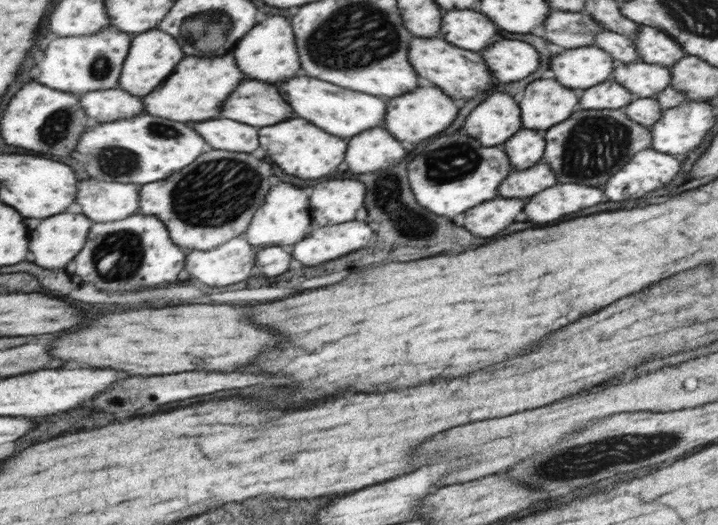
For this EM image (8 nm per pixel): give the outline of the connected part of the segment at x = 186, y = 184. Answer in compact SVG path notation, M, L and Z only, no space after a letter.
M212 150L170 180L142 185L141 212L161 217L178 245L190 250L212 250L246 232L254 212L262 206L264 196L274 184L270 178L274 178L274 172L262 159Z

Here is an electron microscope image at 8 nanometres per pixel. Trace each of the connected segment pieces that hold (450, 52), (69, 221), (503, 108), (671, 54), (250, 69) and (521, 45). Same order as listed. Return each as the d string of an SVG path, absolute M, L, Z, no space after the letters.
M414 38L414 44L410 44L410 60L414 60L414 68L418 68L422 78L438 84L438 88L446 88L446 93L458 100L472 100L492 86L492 76L480 54L456 48L440 38Z
M64 212L60 216L44 220L42 226L34 230L34 240L32 240L32 252L36 256L36 262L48 270L68 268L68 264L88 246L88 238L95 223L95 220L86 214L72 214L72 212Z
M492 94L466 118L466 134L486 147L501 146L520 130L520 108L508 94Z
M639 25L633 36L642 61L672 67L684 55L685 51L669 34L657 28Z
M268 16L262 20L262 24L258 24L258 28L254 28L254 32L250 32L250 36L246 36L238 48L234 48L234 56L238 56L238 64L242 64L242 72L246 72L250 80L262 80L270 84L286 82L300 70L292 26L284 16Z
M500 40L482 52L482 56L486 56L486 64L494 68L494 78L500 82L522 80L540 66L536 48L520 40Z

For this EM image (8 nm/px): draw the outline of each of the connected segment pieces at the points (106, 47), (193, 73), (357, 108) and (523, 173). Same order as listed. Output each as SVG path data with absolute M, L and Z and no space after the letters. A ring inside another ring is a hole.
M107 28L104 32L88 36L70 36L58 38L50 44L46 52L46 60L40 64L42 68L42 84L50 84L52 88L62 88L66 92L94 92L110 90L120 86L120 78L125 70L132 47L132 36L117 28ZM100 68L110 68L108 72L100 72Z
M232 54L218 56L218 58L196 58L188 56L180 66L178 72L162 86L158 92L146 96L146 108L150 114L164 116L178 122L202 122L220 116L220 108L224 100L234 92L234 88L244 80L244 74L234 62Z
M296 76L294 80L282 84L280 88L282 88L282 96L290 100L290 106L300 118L318 124L318 128L326 128L326 132L334 132L334 136L352 138L364 130L384 126L382 122L388 110L388 101L385 98L365 92L352 92L348 88L338 88L330 82L308 78L308 76Z
M536 164L534 168L516 170L502 184L502 198L530 198L556 184L556 176L548 164Z

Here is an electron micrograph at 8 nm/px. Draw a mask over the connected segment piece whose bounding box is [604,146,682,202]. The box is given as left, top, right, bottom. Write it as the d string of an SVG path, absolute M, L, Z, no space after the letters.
M652 146L634 155L616 176L608 180L604 192L608 200L622 202L628 198L642 198L648 192L662 188L672 182L680 172L682 162L672 158L670 154L658 152Z

